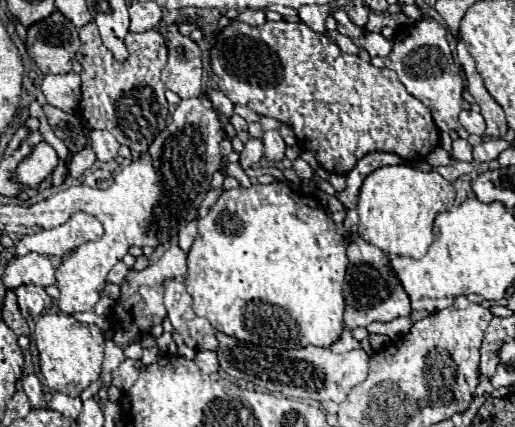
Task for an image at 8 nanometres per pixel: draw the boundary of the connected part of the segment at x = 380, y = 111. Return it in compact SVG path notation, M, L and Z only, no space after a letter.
M233 20L229 26L225 26L217 38L215 38L215 44L211 48L211 70L217 78L217 86L219 90L233 102L233 104L241 104L241 106L247 106L251 108L253 112L257 112L259 116L271 116L275 120L279 120L281 124L287 124L293 128L295 136L297 136L297 144L303 148L303 150L313 150L317 156L317 162L321 164L323 170L331 172L331 174L339 174L339 176L345 176L347 172L351 172L351 168L367 154L367 152L391 152L391 154L397 154L401 156L405 162L417 162L417 160L423 160L429 152L433 152L437 146L439 146L439 130L431 118L431 112L429 108L417 100L415 96L411 96L405 86L397 80L395 72L391 72L389 68L375 68L371 62L363 62L357 54L347 54L347 52L341 52L339 46L335 42L331 42L325 34L317 34L313 32L307 24L303 22L287 22L287 20L281 20L281 22L265 22L263 26L249 26L245 22L239 22L239 20Z

